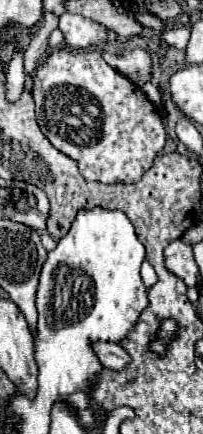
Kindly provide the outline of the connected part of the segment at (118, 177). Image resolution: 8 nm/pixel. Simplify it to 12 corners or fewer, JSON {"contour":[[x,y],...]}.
{"contour":[[97,50],[33,76],[41,132],[89,182],[133,184],[165,146],[147,94]]}

